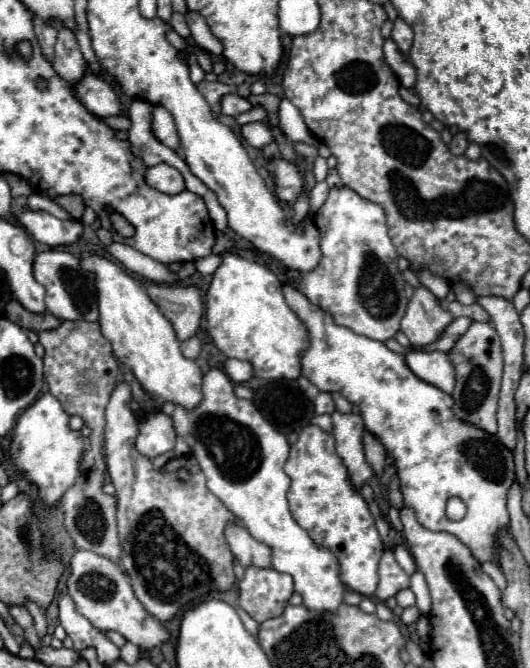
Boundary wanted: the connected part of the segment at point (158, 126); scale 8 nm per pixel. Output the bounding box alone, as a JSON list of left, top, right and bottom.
[152,104,180,152]

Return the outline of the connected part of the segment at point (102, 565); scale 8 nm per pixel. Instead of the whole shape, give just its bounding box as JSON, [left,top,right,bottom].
[66,550,168,650]

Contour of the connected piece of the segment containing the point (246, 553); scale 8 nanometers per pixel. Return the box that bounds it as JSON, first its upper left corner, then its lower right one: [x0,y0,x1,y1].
[224,522,270,568]

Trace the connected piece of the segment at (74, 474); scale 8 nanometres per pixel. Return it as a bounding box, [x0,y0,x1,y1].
[8,394,90,508]

